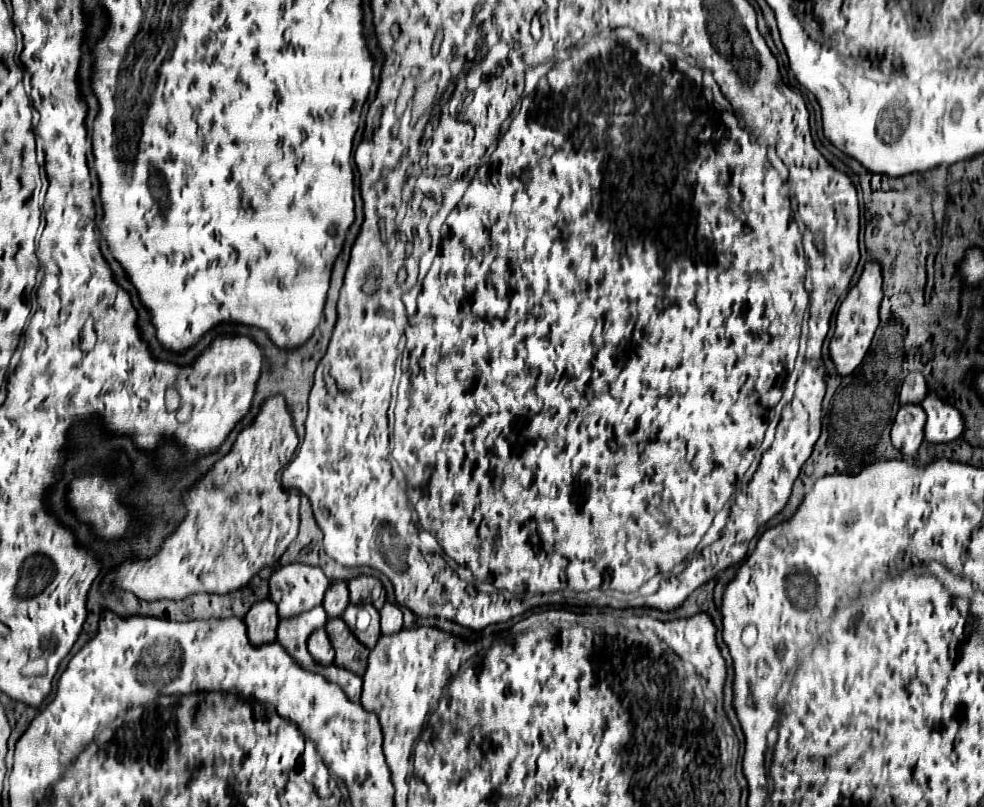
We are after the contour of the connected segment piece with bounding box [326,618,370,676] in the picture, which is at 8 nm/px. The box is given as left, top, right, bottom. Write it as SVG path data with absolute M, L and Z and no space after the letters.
M330 618L326 622L326 632L336 652L334 664L362 676L366 670L370 650L364 644L360 644L354 634L350 634L350 628L342 618Z

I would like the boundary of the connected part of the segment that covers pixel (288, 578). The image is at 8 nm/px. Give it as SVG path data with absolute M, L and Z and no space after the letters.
M288 564L270 578L270 598L278 606L280 618L292 618L320 606L330 580L320 568L308 564Z

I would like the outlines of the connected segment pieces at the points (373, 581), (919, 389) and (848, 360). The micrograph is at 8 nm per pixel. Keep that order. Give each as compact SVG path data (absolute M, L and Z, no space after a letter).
M358 576L358 578L352 578L348 582L348 590L350 590L350 602L356 604L356 606L358 604L364 604L364 602L370 602L376 610L380 610L382 604L386 602L384 586L374 576Z
M910 372L900 388L900 404L920 404L922 398L926 398L928 386L920 372Z
M866 262L864 272L858 280L858 284L848 292L844 302L840 304L838 318L836 318L836 332L830 340L830 358L834 362L834 368L840 376L852 374L856 366L864 360L874 330L878 328L878 308L882 300L882 274L880 274L880 264L878 262Z

